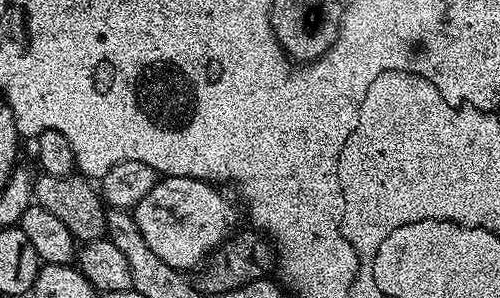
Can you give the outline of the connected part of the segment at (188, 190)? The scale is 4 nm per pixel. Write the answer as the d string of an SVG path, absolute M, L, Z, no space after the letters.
M176 175L160 178L153 189L149 189L149 193L145 193L145 197L141 197L139 204L133 208L135 224L141 237L145 237L145 245L149 245L149 249L153 249L153 253L157 253L157 257L161 257L161 261L165 261L165 265L175 271L187 273L190 267L198 268L209 252L232 234L235 211L231 208L230 201L219 191L222 190L216 189L206 179L186 179Z

